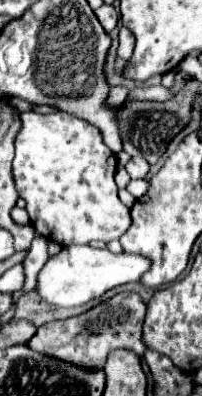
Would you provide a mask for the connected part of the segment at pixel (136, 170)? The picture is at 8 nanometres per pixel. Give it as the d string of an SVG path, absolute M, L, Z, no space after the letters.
M133 157L125 169L131 175L131 179L143 179L149 173L149 163L141 157Z

